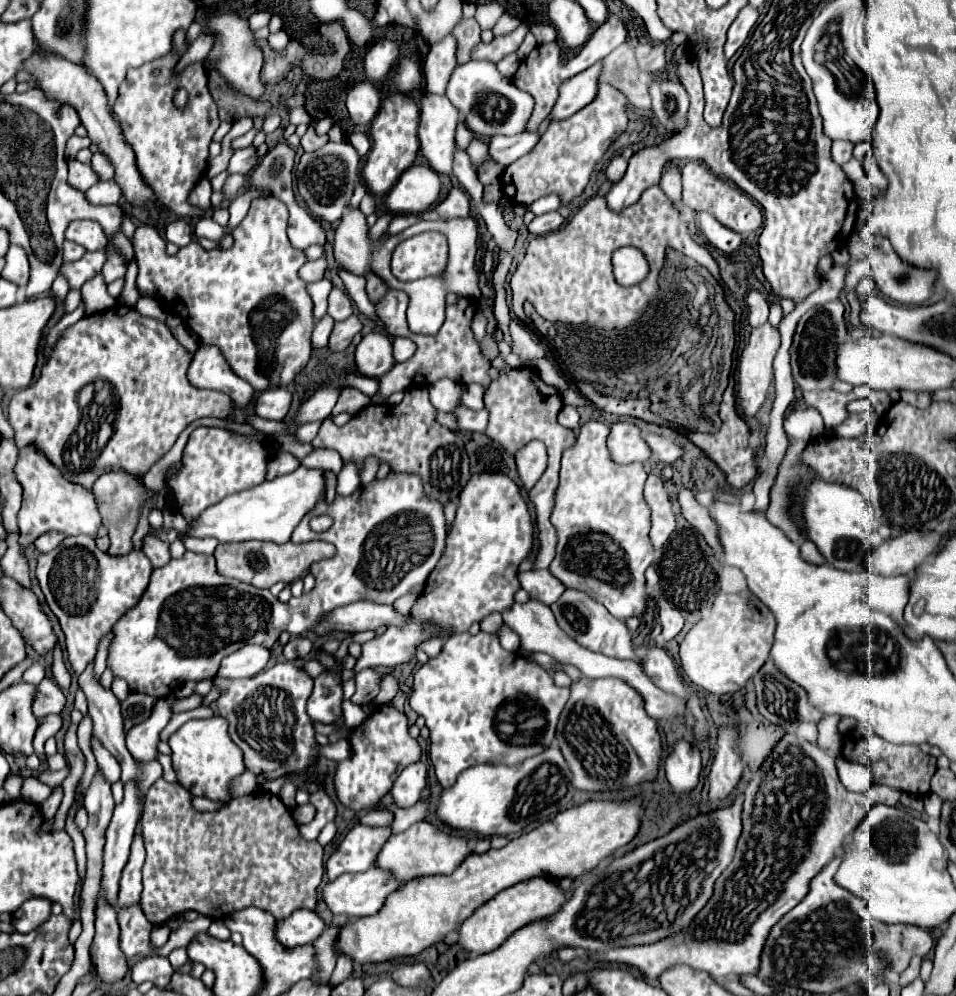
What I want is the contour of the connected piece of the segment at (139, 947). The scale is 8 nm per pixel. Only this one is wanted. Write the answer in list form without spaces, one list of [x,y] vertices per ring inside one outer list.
[[[131,906],[125,910],[119,910],[119,926],[121,926],[121,952],[125,954],[125,958],[131,958],[135,954],[163,954],[167,956],[171,952],[171,948],[163,948],[163,950],[151,950],[149,946],[149,934],[151,934],[151,924],[145,918],[145,914],[141,912],[141,906]]]

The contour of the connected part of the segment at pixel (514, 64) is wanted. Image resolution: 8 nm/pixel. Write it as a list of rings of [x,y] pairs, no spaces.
[[[509,54],[509,56],[505,56],[503,60],[499,60],[499,62],[497,62],[497,68],[499,68],[499,72],[501,72],[505,78],[511,78],[511,76],[517,72],[517,68],[519,68],[519,58],[517,58],[517,54]]]

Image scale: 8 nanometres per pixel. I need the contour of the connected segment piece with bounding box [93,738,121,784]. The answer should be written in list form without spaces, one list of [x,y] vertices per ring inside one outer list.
[[[93,738],[93,752],[95,752],[97,764],[99,764],[99,774],[109,784],[117,782],[121,777],[121,766],[113,754],[109,754],[107,748],[97,738]]]

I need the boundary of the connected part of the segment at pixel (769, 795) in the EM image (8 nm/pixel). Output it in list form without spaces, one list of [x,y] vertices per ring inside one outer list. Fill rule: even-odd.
[[[787,734],[787,736],[777,744],[777,748],[773,748],[773,752],[763,760],[761,768],[751,774],[751,780],[749,780],[749,784],[747,784],[747,788],[745,788],[743,832],[741,832],[741,838],[739,838],[739,842],[737,842],[735,858],[733,858],[733,862],[723,870],[723,874],[719,876],[719,880],[717,880],[717,884],[715,884],[713,898],[711,898],[709,904],[697,914],[697,918],[693,920],[693,924],[691,924],[687,930],[683,930],[681,934],[671,936],[671,938],[665,938],[665,940],[659,940],[659,942],[655,942],[655,944],[631,946],[631,948],[613,948],[613,950],[595,952],[595,954],[589,952],[589,960],[593,960],[593,962],[613,962],[613,964],[635,966],[647,980],[655,980],[665,968],[675,966],[675,964],[687,964],[687,966],[691,966],[691,968],[695,968],[695,970],[707,972],[707,974],[713,976],[713,978],[739,976],[739,974],[755,974],[755,970],[757,970],[757,966],[759,966],[759,954],[761,954],[761,948],[763,948],[763,944],[765,944],[765,938],[767,938],[769,930],[781,920],[781,916],[785,916],[791,908],[795,908],[795,906],[805,898],[805,894],[807,894],[807,890],[809,890],[809,880],[811,880],[827,862],[833,860],[833,856],[837,854],[837,850],[843,846],[845,838],[855,832],[857,824],[859,824],[865,816],[867,816],[867,806],[865,806],[865,802],[861,800],[861,794],[855,794],[855,792],[847,790],[847,788],[841,784],[841,780],[839,780],[839,776],[837,776],[837,764],[835,764],[835,760],[833,760],[823,748],[819,748],[817,744],[811,744],[811,742],[807,742],[807,740],[799,738],[799,736],[789,736],[789,734]],[[761,822],[765,822],[767,828],[761,828]]]

